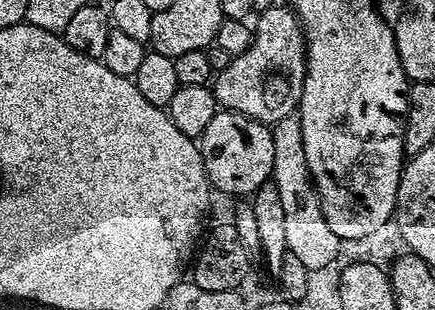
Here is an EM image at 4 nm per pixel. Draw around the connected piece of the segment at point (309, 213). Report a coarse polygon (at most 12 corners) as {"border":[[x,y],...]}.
{"border":[[297,115],[272,125],[286,250],[309,271],[344,242],[324,218]]}

